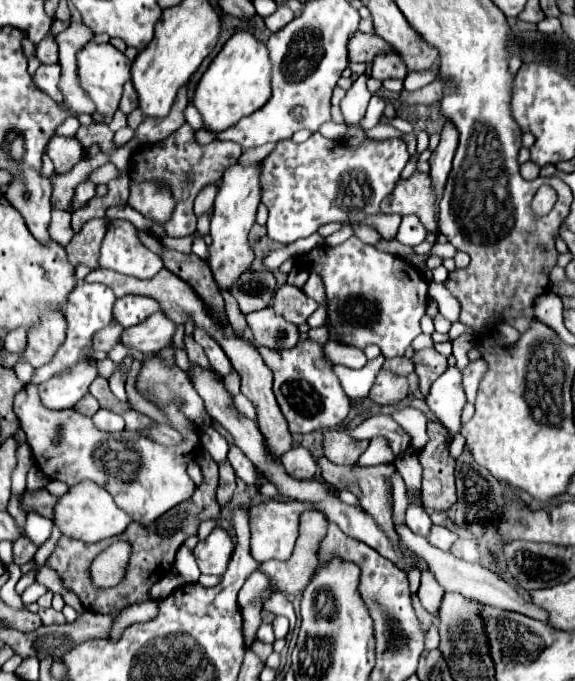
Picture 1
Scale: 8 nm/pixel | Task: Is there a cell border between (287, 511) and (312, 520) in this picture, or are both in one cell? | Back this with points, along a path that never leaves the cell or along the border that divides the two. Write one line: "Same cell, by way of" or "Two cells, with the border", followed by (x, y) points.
Two cells, with the border (259, 564), (273, 559), (287, 560), (287, 557), (292, 555), (299, 536), (299, 519), (304, 512), (313, 507)

